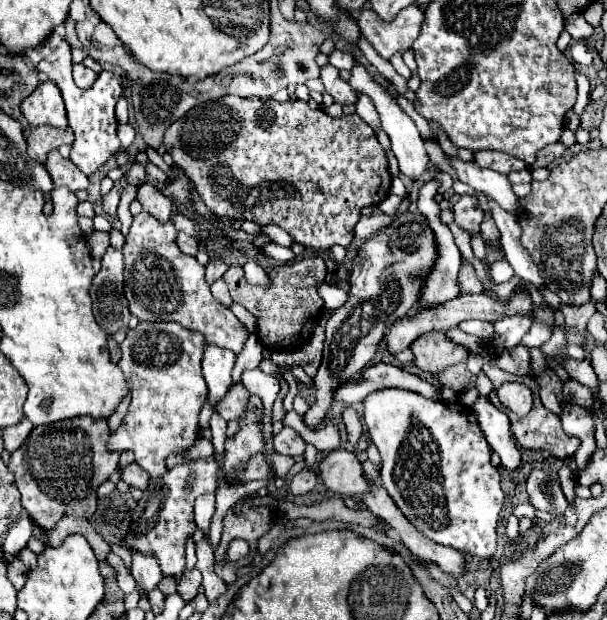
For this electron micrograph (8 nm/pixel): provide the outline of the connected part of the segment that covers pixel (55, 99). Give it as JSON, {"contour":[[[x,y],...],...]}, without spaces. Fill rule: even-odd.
{"contour":[[[54,81],[40,83],[36,91],[30,97],[26,97],[26,101],[22,101],[20,109],[32,127],[38,125],[52,125],[62,129],[68,127],[64,99]]]}

